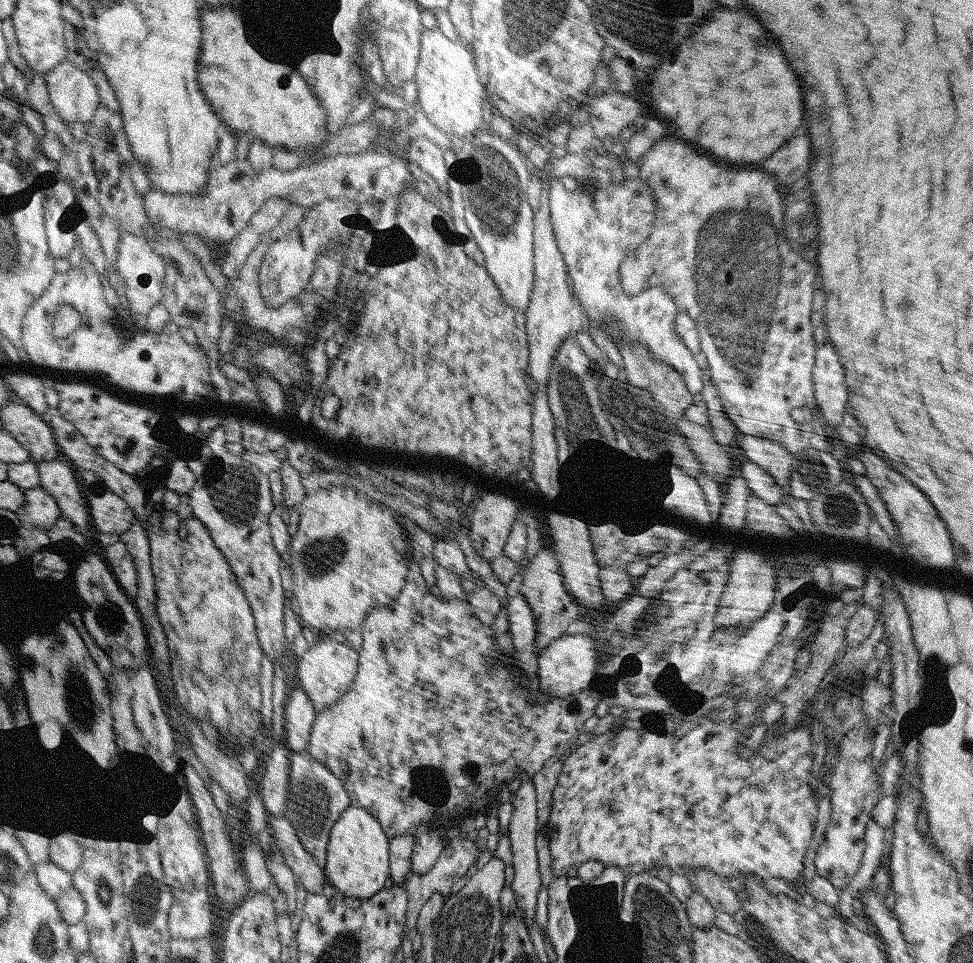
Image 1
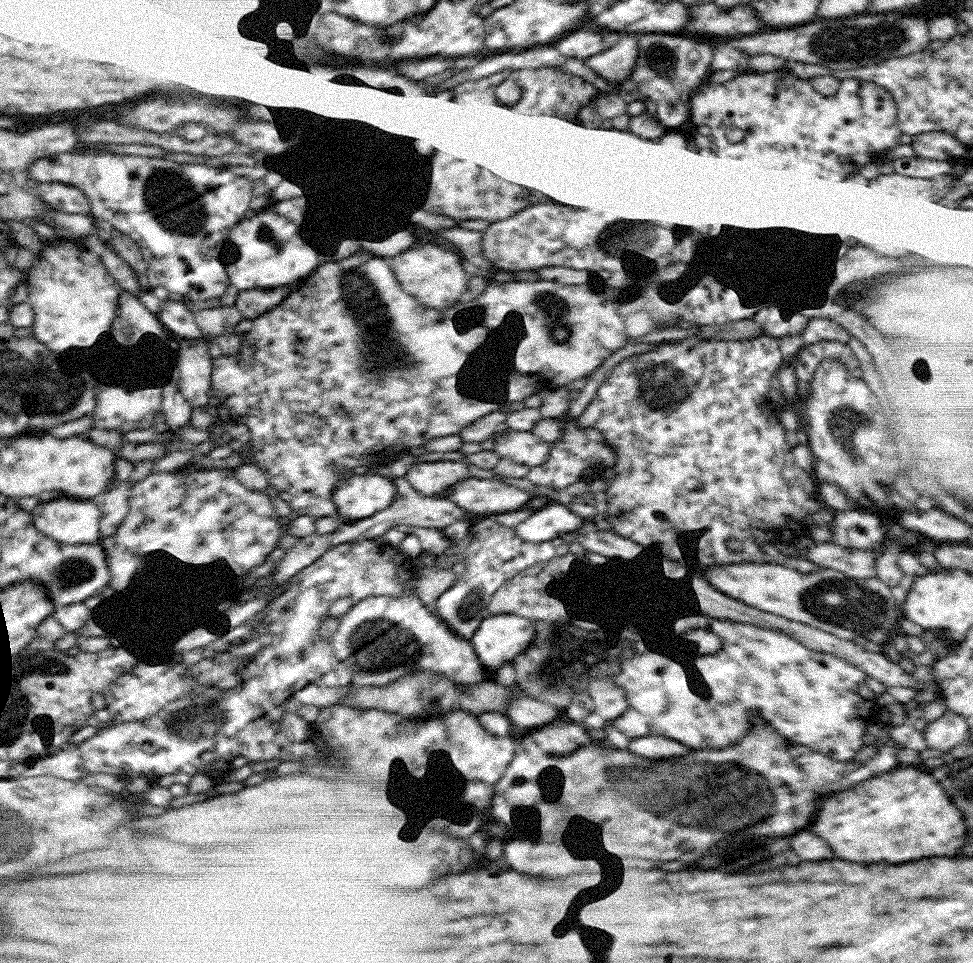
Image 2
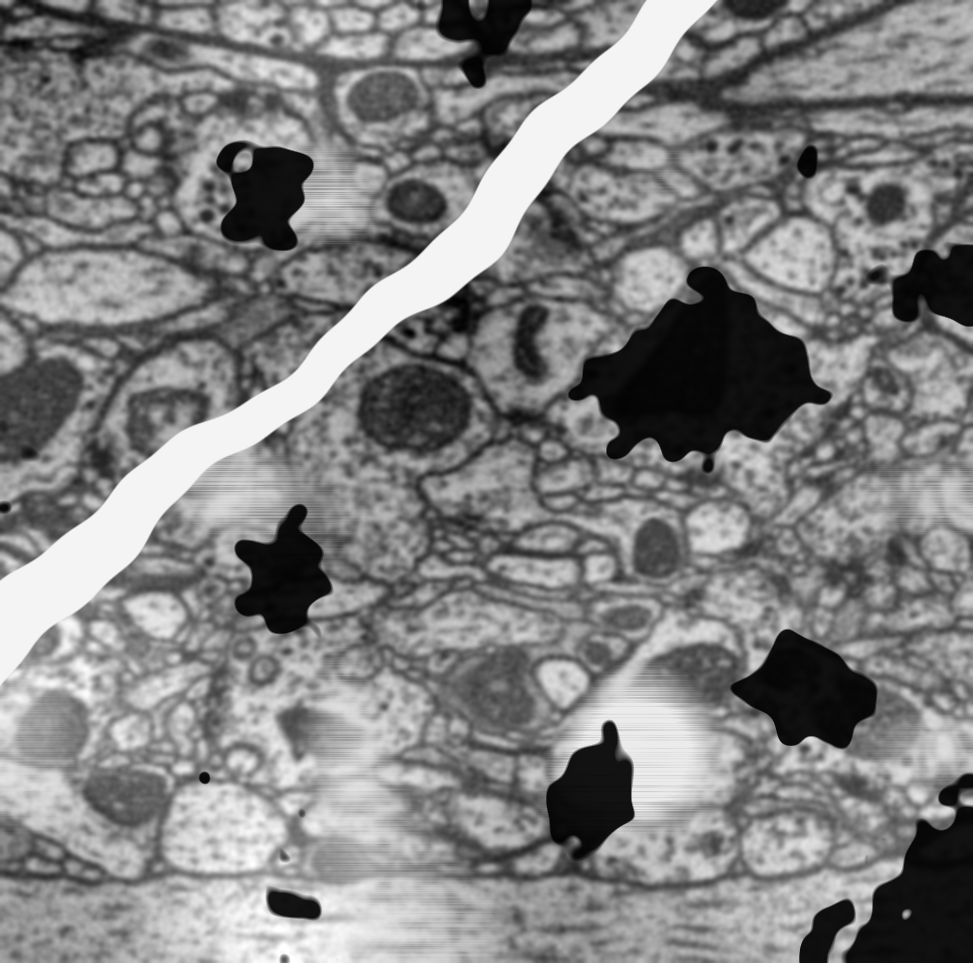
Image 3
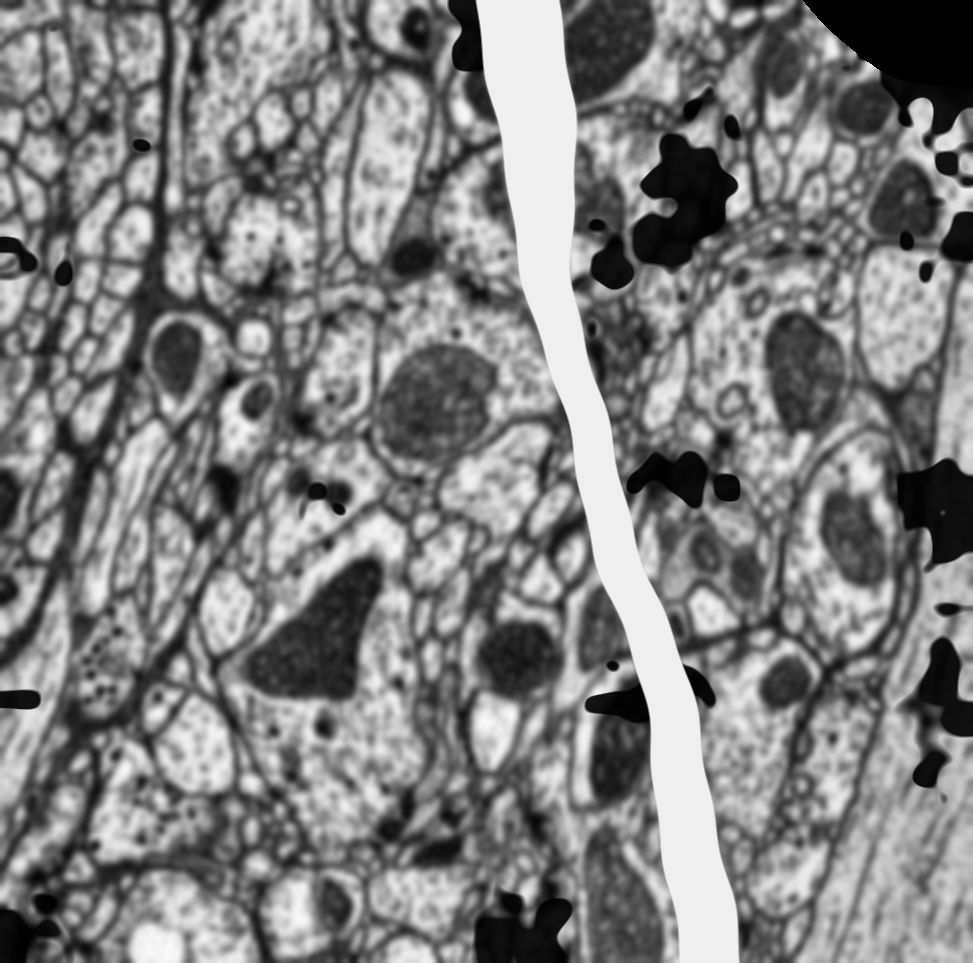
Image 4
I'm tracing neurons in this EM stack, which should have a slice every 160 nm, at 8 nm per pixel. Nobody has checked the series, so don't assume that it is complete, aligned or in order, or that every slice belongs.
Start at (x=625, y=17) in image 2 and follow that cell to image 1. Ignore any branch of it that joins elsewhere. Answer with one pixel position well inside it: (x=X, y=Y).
(x=58, y=482)

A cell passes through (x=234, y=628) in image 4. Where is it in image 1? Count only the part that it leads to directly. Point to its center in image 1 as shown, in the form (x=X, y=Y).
(x=325, y=671)

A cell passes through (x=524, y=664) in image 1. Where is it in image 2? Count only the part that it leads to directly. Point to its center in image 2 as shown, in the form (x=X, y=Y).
(x=432, y=478)

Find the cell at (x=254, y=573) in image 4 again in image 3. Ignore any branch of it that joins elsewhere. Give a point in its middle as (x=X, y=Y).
(x=561, y=286)

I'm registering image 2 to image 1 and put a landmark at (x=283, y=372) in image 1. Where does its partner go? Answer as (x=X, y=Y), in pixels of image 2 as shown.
(x=764, y=340)

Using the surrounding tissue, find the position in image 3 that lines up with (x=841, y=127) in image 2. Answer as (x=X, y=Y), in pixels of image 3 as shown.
(x=168, y=139)

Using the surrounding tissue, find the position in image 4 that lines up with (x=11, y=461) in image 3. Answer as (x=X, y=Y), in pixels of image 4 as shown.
(x=661, y=44)

